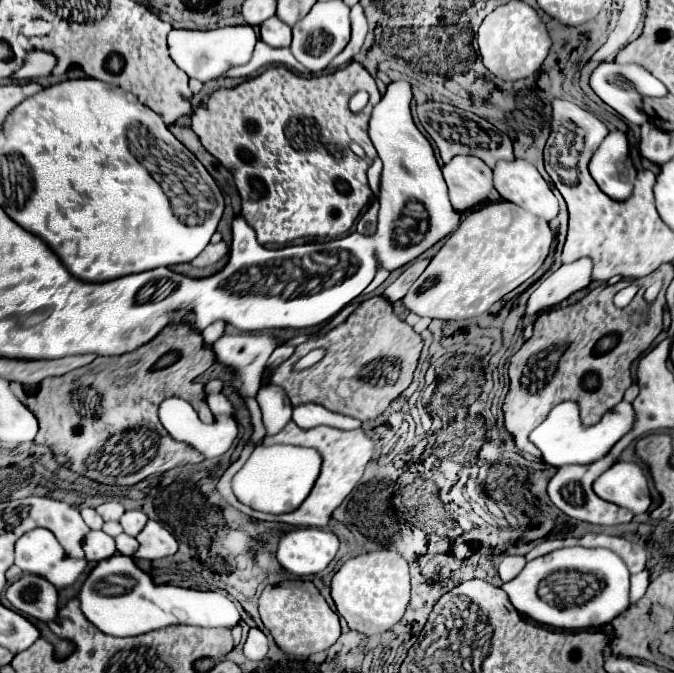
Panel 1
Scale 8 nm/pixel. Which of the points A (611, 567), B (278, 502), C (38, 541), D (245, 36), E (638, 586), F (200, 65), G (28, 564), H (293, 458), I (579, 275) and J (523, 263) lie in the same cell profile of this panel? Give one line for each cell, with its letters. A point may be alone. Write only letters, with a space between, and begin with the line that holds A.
A
B H
C G
D F
E
I
J

